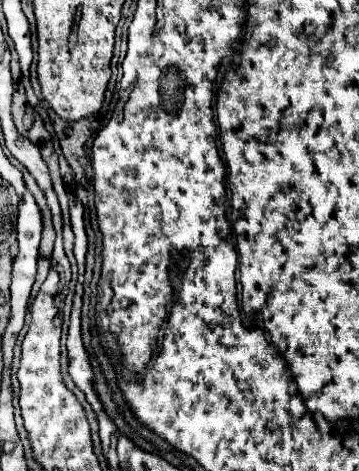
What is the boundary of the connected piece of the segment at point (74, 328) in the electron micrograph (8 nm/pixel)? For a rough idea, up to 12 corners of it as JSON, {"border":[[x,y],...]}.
{"border":[[73,308],[67,352],[73,382],[93,378],[81,342],[81,310]]}

